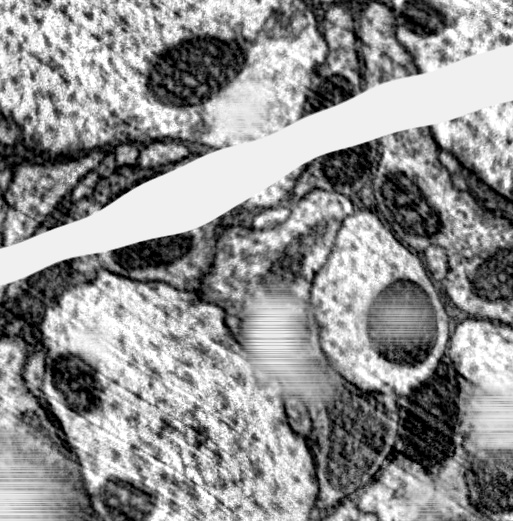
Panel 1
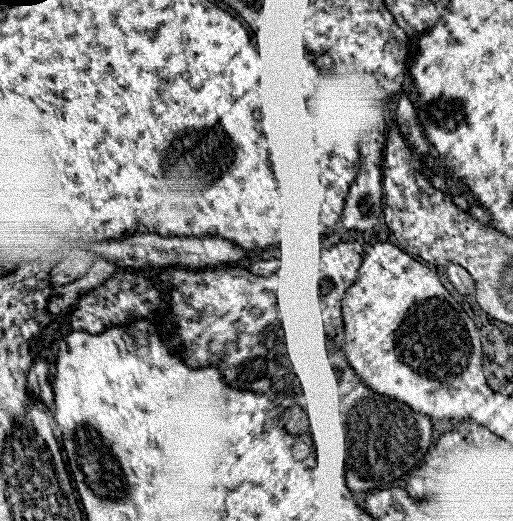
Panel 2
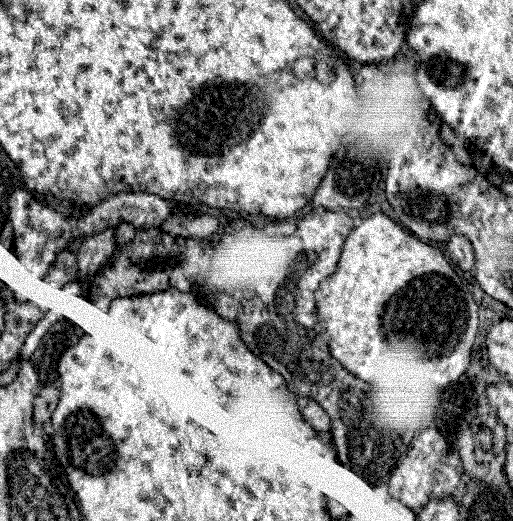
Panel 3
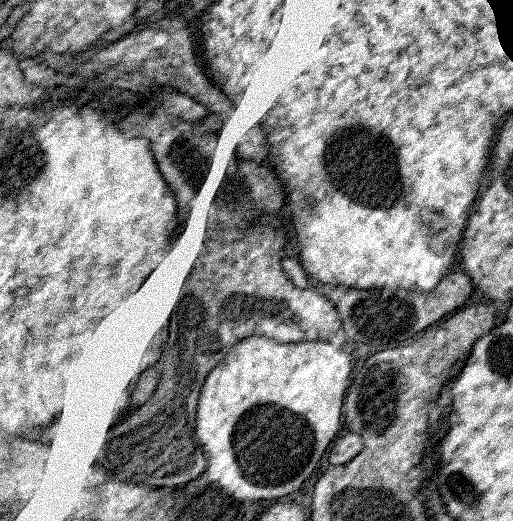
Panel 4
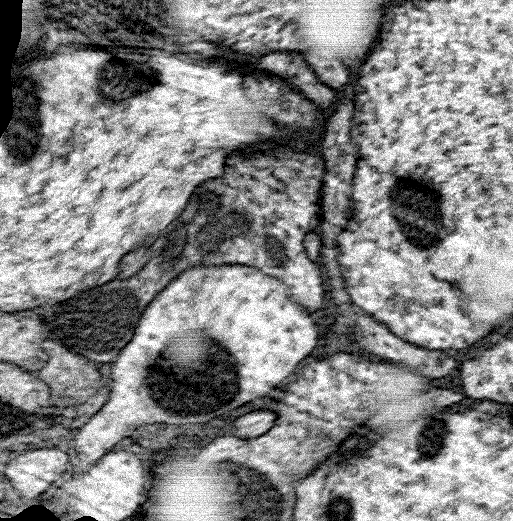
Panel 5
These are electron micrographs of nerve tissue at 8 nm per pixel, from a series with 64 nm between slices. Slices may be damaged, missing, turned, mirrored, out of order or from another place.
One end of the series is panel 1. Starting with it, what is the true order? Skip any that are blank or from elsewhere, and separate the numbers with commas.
1, 4, 3, 2, 5

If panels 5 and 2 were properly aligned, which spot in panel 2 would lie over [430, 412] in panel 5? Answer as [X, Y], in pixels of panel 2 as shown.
[420, 124]

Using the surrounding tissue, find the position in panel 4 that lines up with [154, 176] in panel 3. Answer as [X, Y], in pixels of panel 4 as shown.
[289, 137]

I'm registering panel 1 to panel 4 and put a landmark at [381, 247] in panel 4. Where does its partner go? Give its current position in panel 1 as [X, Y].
[273, 82]

